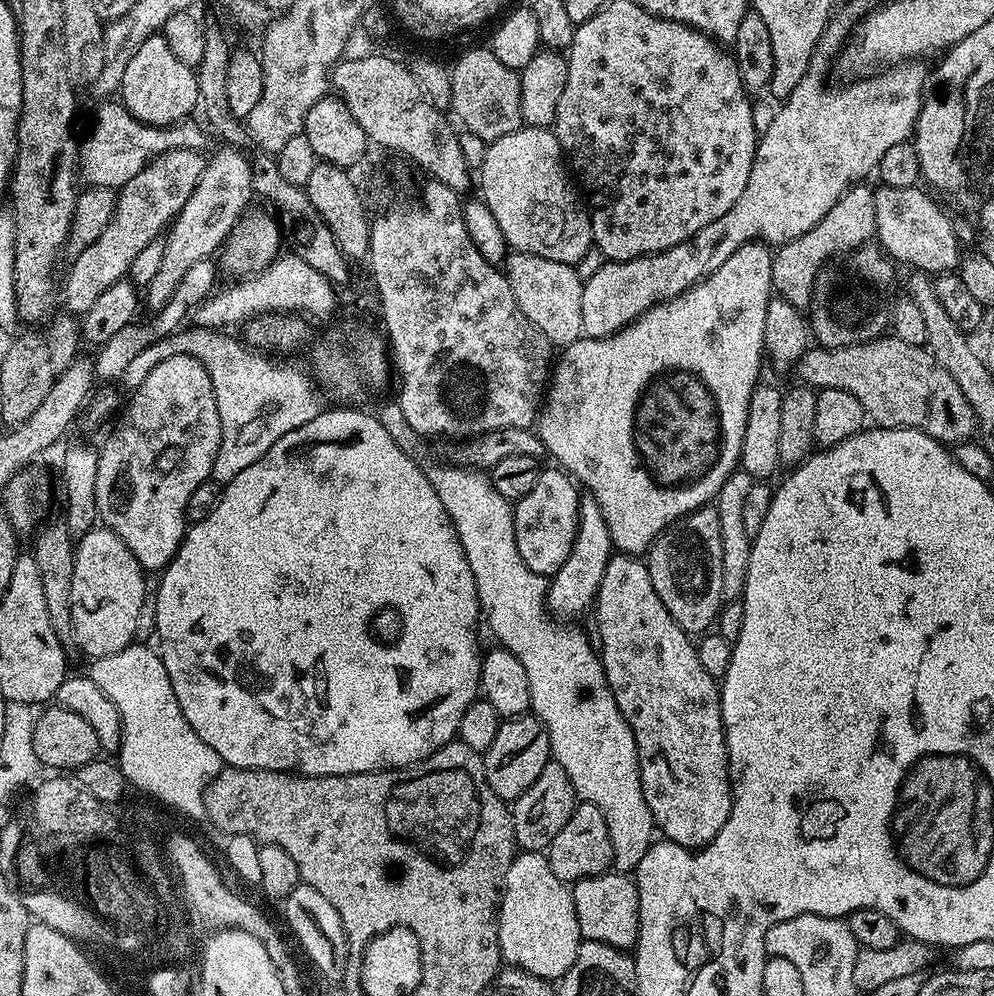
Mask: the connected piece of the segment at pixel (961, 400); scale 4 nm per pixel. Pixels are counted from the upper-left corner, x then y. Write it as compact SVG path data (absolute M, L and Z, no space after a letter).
M885 334L878 340L867 340L865 344L841 348L809 347L808 351L800 355L794 372L813 390L833 388L846 390L846 394L854 394L854 398L862 402L865 417L873 425L882 428L913 428L932 436L945 446L971 441L977 435L976 414L965 394L958 388L957 382L935 360L927 347L902 342L895 334Z

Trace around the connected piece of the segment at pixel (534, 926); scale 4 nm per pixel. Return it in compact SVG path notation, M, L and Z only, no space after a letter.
M521 851L513 857L501 891L497 924L501 959L547 980L564 976L582 943L571 889L554 874L547 855L541 852Z

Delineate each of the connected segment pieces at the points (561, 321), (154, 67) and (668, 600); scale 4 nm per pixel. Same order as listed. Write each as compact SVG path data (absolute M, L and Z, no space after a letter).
M512 250L509 251L506 261L506 275L518 310L522 310L526 318L530 318L530 322L547 338L549 344L567 346L581 339L584 330L582 326L584 281L580 279L573 265Z
M163 34L148 36L146 42L134 50L130 62L126 62L126 74L122 74L118 100L134 118L159 128L189 119L201 103L194 69L186 66L186 62L178 62Z
M714 506L697 508L696 511L680 517L675 524L669 524L655 540L646 553L646 563L650 582L654 582L654 590L658 598L662 598L662 606L678 622L683 632L704 634L715 625L719 616L724 595L722 594L722 538L718 530L718 510Z

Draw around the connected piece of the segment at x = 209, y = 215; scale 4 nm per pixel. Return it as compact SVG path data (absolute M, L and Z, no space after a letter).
M220 146L212 157L207 157L202 178L198 178L198 186L194 186L194 194L186 198L186 206L182 206L163 239L165 253L162 255L162 266L146 287L146 304L152 310L159 310L166 306L166 302L170 302L170 298L184 280L186 270L190 270L194 262L202 262L219 253L224 241L231 234L232 227L249 207L248 199L252 200L254 196L251 188L252 160L244 155L239 148Z

